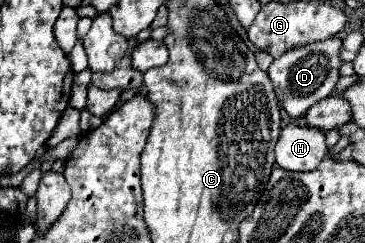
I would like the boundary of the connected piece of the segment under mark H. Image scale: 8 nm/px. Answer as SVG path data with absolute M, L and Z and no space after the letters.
M289 123L275 145L275 163L287 171L313 171L325 157L325 133L309 125Z

